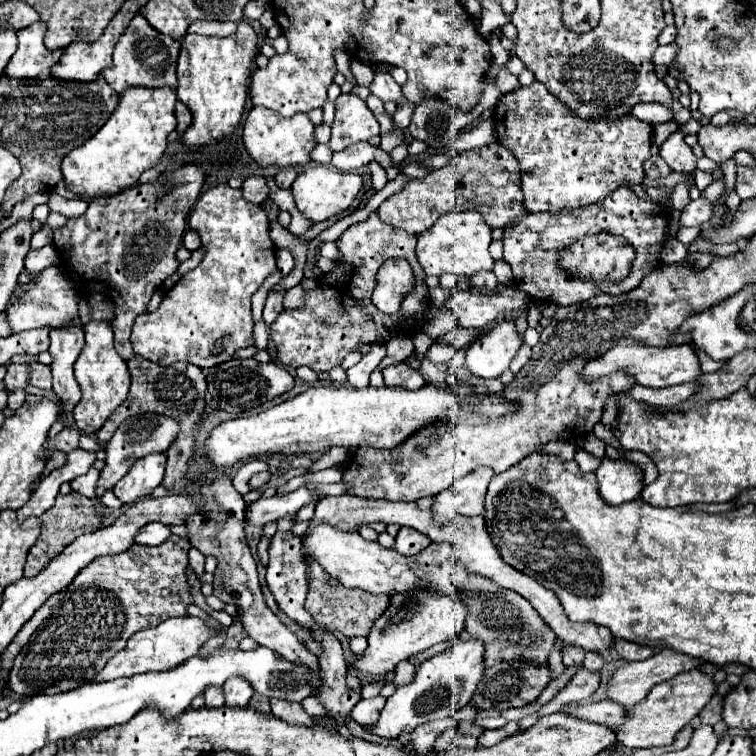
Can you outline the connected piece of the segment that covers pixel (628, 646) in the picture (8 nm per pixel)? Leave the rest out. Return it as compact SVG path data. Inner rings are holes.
M615 639L615 649L625 661L643 661L653 655L651 647L641 647L641 645L625 641L625 639Z

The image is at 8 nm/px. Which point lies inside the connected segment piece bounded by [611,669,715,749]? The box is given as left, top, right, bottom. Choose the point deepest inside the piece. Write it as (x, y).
(669, 707)

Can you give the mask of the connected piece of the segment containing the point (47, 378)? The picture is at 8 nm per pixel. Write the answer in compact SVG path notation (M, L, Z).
M31 363L31 385L39 389L51 389L51 369L41 363Z

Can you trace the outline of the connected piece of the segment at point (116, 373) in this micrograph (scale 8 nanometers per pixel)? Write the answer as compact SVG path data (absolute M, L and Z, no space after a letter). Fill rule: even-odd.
M89 321L85 327L85 347L75 361L75 379L81 387L81 401L73 411L75 425L79 431L91 435L97 433L107 417L127 399L129 393L129 369L127 363L117 355L113 347L113 331L107 321Z

